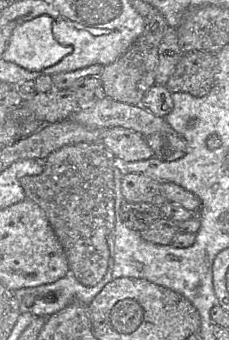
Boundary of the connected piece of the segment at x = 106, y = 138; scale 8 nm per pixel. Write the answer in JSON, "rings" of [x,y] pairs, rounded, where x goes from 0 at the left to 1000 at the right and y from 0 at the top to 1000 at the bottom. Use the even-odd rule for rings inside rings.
{"rings":[[[489,374],[445,391],[437,418],[507,465],[546,476],[642,471],[664,462],[664,441],[616,394],[537,374]]]}

